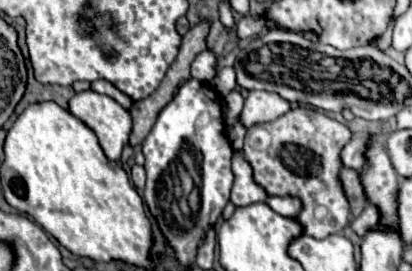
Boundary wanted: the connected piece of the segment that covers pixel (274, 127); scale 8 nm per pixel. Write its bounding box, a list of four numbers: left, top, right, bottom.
[244,107,350,239]

